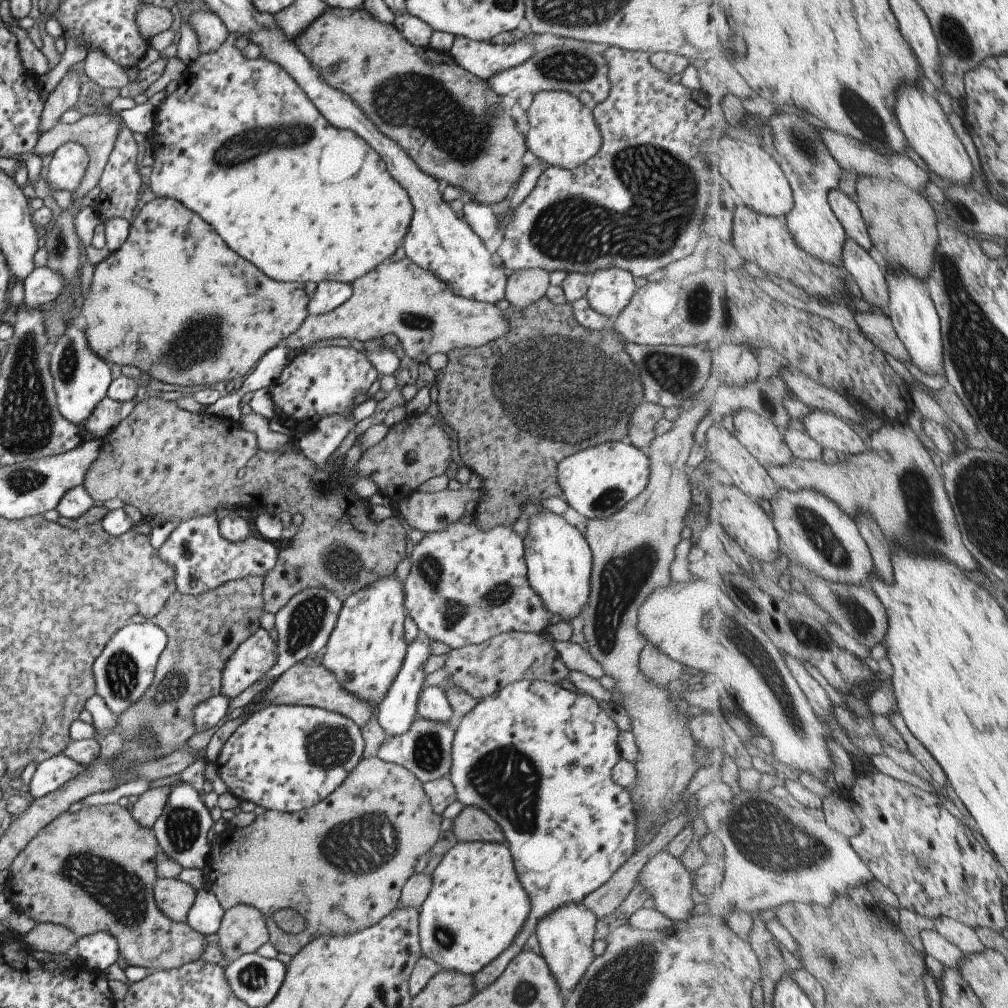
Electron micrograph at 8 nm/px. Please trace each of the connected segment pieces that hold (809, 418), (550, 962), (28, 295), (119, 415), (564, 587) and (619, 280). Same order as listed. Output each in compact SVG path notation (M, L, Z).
M824 411L810 412L801 419L805 431L824 449L835 450L840 455L859 455L869 448L865 440L851 428L851 423L839 415Z
M579 901L550 911L547 915L540 917L534 925L533 933L537 937L541 956L551 975L556 979L563 998L577 985L593 960L591 943L594 941L596 921L592 911Z
M44 266L33 268L22 283L22 304L29 309L39 309L43 304L49 306L53 302L62 286L62 279Z
M106 396L97 404L91 416L87 418L81 431L93 432L102 438L111 428L126 418L135 406L134 399L121 403Z
M546 509L528 518L525 535L521 538L527 583L552 616L558 615L561 621L569 623L579 610L585 608L590 590L592 557L585 538L567 523L563 515Z
M607 268L587 276L585 294L592 311L609 320L615 319L635 293L634 278L629 272Z

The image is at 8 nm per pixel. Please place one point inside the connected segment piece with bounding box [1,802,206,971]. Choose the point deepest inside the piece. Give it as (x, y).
(93, 870)

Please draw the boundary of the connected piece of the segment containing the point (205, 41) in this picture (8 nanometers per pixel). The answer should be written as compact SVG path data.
M196 10L189 16L183 15L183 19L194 29L200 54L215 52L225 42L227 34L229 34L219 17L213 13Z

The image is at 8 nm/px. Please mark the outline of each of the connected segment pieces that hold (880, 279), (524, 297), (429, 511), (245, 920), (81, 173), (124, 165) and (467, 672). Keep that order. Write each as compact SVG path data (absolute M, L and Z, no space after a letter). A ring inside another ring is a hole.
M846 239L842 253L842 262L851 274L867 302L881 308L886 314L889 301L886 274L869 252L865 251L855 240Z
M540 269L508 272L504 298L510 307L523 310L544 298L549 284L549 273Z
M468 488L459 491L445 489L433 494L414 491L411 495L397 499L399 514L411 529L422 532L446 530L452 523L458 522L464 513L465 502L473 494Z
M236 905L224 911L219 927L216 931L218 946L223 958L221 963L231 963L243 954L255 953L256 950L268 942L268 931L263 916L248 905Z
M77 142L62 143L51 156L45 182L52 191L73 191L85 176L86 149Z
M121 121L113 149L96 185L97 189L99 188L99 196L90 205L103 222L112 217L118 217L127 222L133 220L132 211L139 199L137 191L141 187L135 158L137 158L137 146L129 128L126 128Z
M512 631L494 635L492 638L487 638L487 640L478 644L451 649L444 664L444 670L448 673L446 682L451 687L460 689L475 698L478 702L516 681L546 681L558 684L560 680L568 679L570 672L559 659L559 654L553 649L550 640L553 640L553 638L548 634L544 637L541 633Z

